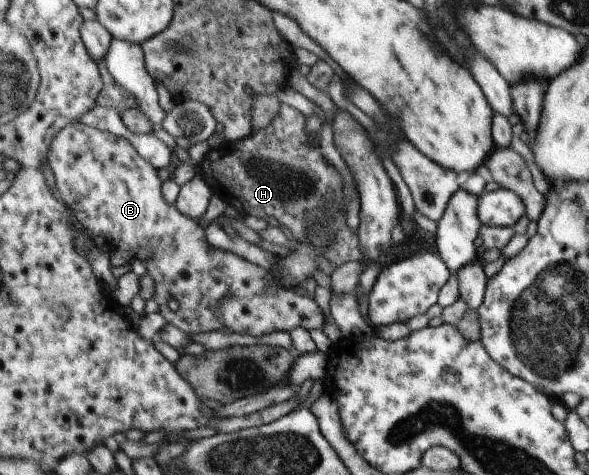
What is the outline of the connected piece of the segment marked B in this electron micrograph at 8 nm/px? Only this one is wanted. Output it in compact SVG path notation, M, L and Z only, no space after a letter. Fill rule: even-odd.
M75 122L55 136L47 159L55 177L57 194L72 212L76 212L75 217L92 235L110 237L118 243L118 247L150 246L152 260L145 264L147 273L155 282L152 298L166 323L182 329L188 335L224 331L226 327L259 337L276 331L294 331L298 327L322 331L324 315L313 298L300 295L296 289L288 289L282 283L280 289L272 287L268 273L258 267L258 263L252 263L234 251L212 247L212 243L208 243L206 228L200 227L197 219L178 211L175 203L167 203L162 195L164 173L148 163L128 139ZM172 297L176 297L180 304L180 309L175 312L170 311Z

